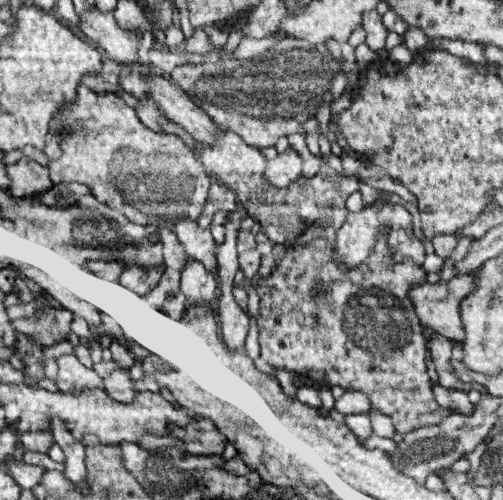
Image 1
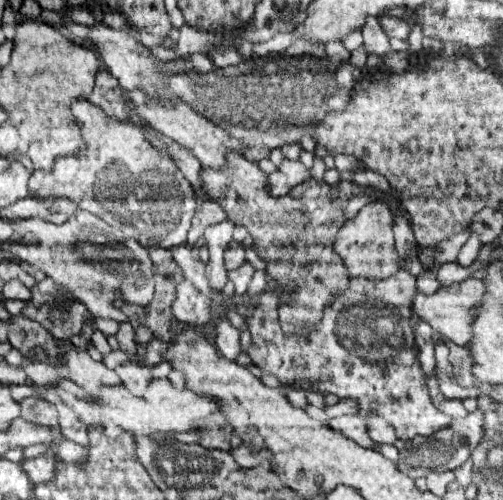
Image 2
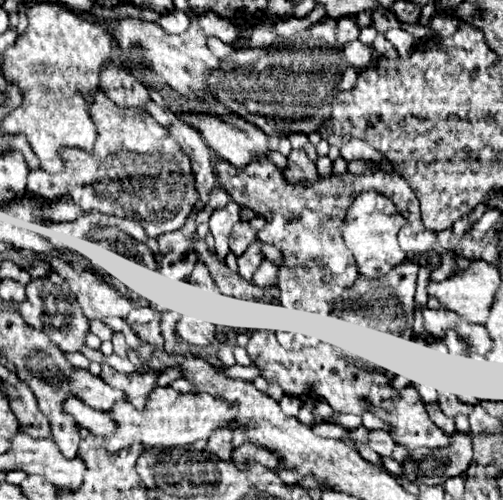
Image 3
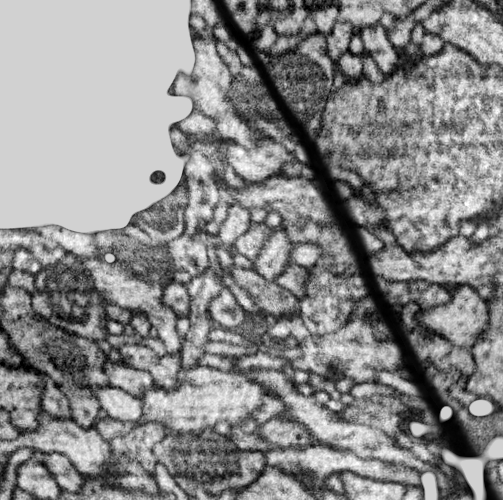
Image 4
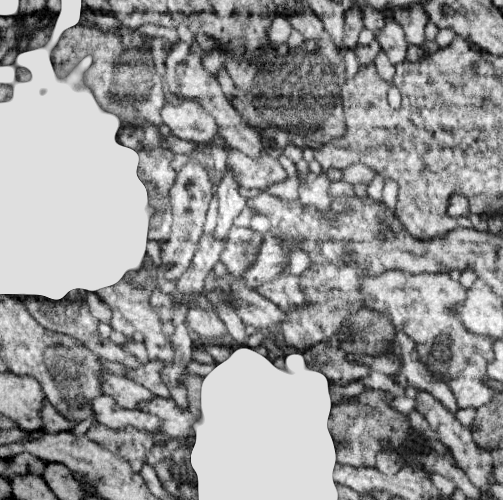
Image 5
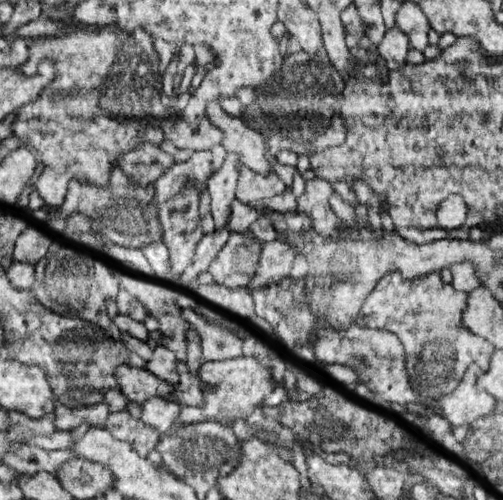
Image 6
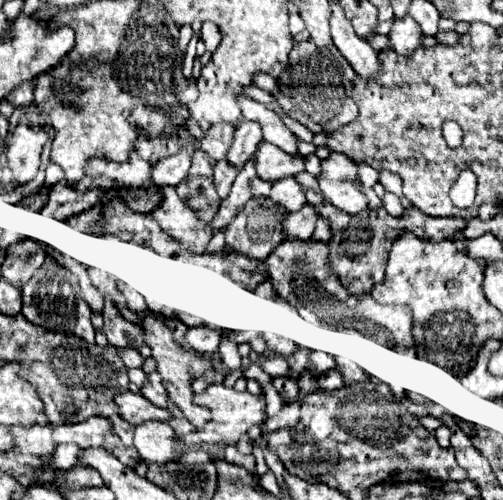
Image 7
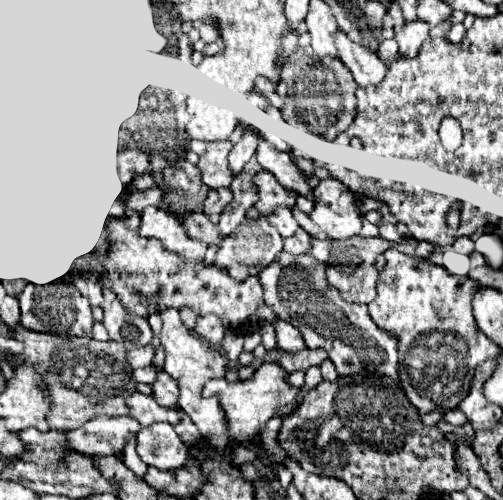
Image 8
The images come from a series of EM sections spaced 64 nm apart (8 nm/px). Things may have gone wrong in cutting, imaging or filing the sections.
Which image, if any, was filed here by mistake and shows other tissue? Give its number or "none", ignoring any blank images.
none

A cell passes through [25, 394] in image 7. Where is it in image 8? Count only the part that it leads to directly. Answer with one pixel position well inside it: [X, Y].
[24, 404]

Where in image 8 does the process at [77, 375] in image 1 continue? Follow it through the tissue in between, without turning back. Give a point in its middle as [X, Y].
[147, 411]

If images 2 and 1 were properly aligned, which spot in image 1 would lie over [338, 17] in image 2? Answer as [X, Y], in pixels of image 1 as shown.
[344, 8]

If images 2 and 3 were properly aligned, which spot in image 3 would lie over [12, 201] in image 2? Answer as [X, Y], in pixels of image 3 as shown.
[13, 197]

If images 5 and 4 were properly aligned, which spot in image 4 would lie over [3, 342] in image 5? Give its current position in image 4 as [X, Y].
[11, 338]

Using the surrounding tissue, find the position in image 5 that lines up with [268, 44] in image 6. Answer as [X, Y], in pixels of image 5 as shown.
[272, 37]

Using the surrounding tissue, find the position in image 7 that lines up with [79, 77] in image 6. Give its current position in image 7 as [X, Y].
[94, 48]

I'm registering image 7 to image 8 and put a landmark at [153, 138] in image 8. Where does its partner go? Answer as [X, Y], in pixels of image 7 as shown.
[164, 112]

